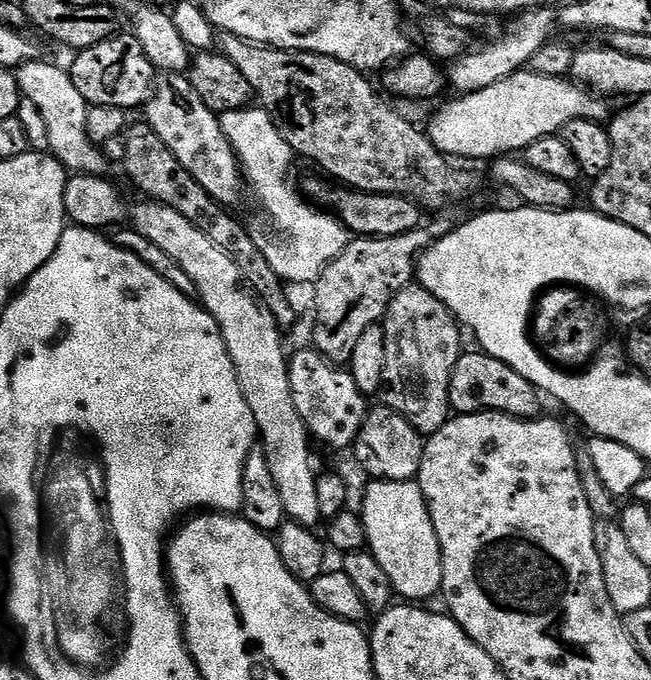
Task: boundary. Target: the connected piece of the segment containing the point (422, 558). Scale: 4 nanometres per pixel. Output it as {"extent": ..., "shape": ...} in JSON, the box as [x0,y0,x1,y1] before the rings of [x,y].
{"extent":[358,480,442,602],"shape":[[[372,480],[364,492],[364,505],[358,515],[364,523],[364,539],[367,551],[382,566],[386,578],[392,583],[393,593],[408,602],[428,602],[432,595],[442,589],[442,554],[434,522],[428,513],[419,483],[411,480]]]}

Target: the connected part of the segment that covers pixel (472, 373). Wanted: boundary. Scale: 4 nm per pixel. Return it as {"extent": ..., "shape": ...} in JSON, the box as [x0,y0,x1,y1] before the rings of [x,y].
{"extent":[448,351,541,420],"shape":[[[465,351],[452,371],[448,386],[448,402],[451,411],[469,416],[475,412],[501,412],[519,420],[535,420],[541,415],[541,393],[527,380],[518,379],[516,372],[506,362],[486,353]]]}

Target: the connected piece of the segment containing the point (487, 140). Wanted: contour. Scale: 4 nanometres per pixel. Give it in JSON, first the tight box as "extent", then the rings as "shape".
{"extent":[426,70,609,161],"shape":[[[531,70],[515,72],[513,76],[494,82],[494,86],[452,99],[456,100],[441,108],[439,105],[433,111],[426,124],[426,134],[445,156],[465,156],[468,160],[487,161],[505,154],[516,154],[538,142],[538,138],[557,135],[566,122],[600,122],[605,119],[604,115],[609,115],[604,105],[607,103],[599,95],[585,90],[571,79],[562,76],[546,78]]]}

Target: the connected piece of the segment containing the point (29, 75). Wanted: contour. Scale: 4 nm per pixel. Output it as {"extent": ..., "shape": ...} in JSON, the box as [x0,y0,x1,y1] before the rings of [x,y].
{"extent":[14,59,110,176],"shape":[[[47,59],[31,60],[21,68],[15,69],[14,75],[16,85],[20,88],[21,97],[34,106],[42,114],[46,121],[46,134],[50,137],[48,152],[55,156],[65,169],[72,174],[83,174],[85,176],[104,176],[110,167],[105,153],[100,152],[97,145],[88,137],[88,109],[90,107],[86,98],[78,86],[74,86],[71,75],[64,72],[56,64],[47,64]]]}

